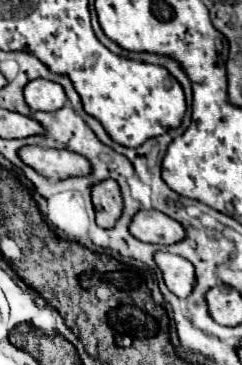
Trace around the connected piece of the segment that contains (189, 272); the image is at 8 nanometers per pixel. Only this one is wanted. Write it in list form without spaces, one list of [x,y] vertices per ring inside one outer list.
[[[165,251],[155,253],[155,261],[159,265],[159,269],[163,271],[163,279],[165,285],[179,297],[179,299],[187,299],[189,293],[193,291],[195,285],[195,269],[193,263],[185,261],[185,257],[177,257]]]

